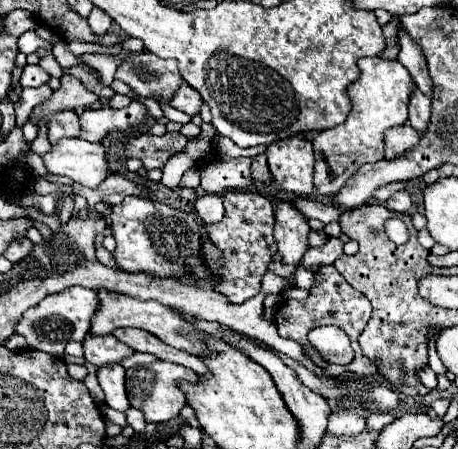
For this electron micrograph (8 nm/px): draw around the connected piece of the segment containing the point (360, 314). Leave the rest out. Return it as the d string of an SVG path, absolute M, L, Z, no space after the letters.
M326 266L326 280L322 280L320 288L312 288L310 296L306 300L282 300L280 306L276 306L276 310L274 310L274 324L276 324L278 332L282 334L282 338L290 338L290 340L298 342L302 346L304 354L308 354L308 358L312 358L312 360L320 360L320 356L310 352L312 346L310 346L306 334L312 328L324 326L324 324L332 324L332 326L342 328L352 338L352 346L356 350L356 360L350 366L332 366L328 362L322 362L320 368L324 368L324 372L328 376L342 376L344 372L360 372L364 376L372 376L372 374L378 374L376 364L368 356L364 356L364 352L358 346L358 334L364 330L364 326L366 326L366 322L370 318L370 312L372 312L372 306L370 306L368 298L364 298L364 294L354 290L338 274L338 270L334 266Z

